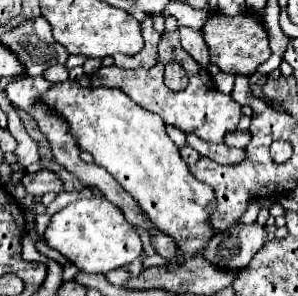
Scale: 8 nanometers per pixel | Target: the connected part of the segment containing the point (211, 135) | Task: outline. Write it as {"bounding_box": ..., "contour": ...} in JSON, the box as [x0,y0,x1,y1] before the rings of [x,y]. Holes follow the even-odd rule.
{"bounding_box":[90,31,242,143],"contour":[[[178,31],[166,35],[160,41],[160,49],[158,49],[158,61],[152,69],[120,69],[116,65],[110,67],[100,67],[96,73],[90,75],[90,85],[92,87],[116,87],[124,93],[130,95],[132,101],[136,101],[136,105],[158,113],[164,123],[174,125],[176,129],[184,131],[184,133],[194,133],[196,137],[208,141],[208,143],[224,143],[224,135],[236,131],[238,121],[242,117],[240,113],[240,105],[230,97],[220,93],[214,87],[214,81],[210,77],[210,73],[206,69],[202,69],[182,47],[180,47],[180,39],[178,39]],[[166,63],[182,63],[182,67],[188,73],[188,87],[184,91],[170,91],[164,85],[164,67]]]}

